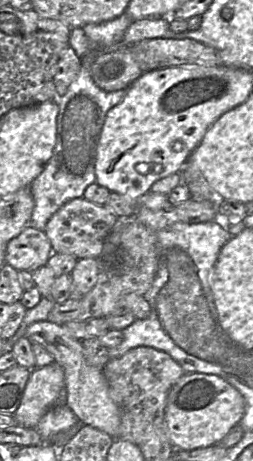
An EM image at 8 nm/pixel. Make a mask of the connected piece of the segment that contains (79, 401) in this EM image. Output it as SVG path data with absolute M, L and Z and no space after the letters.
M38 321L31 324L26 329L24 337L28 338L31 343L43 346L52 354L55 363L63 368L67 391L66 405L74 412L79 422L101 430L114 439L120 439L119 410L109 395L103 369L98 369L87 362L82 341L71 336L65 326L49 321Z

